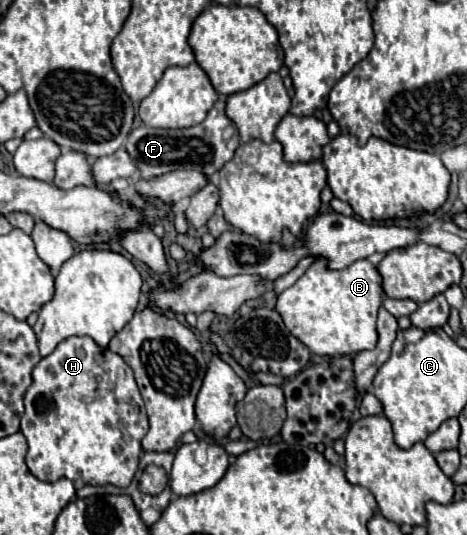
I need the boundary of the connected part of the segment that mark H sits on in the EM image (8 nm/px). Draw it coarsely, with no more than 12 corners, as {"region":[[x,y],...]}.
{"region":[[89,337],[31,371],[41,481],[127,487],[149,423],[131,367]]}

